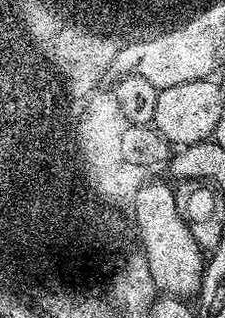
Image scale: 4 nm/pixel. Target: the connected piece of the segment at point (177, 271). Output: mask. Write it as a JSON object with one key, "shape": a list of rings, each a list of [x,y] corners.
{"shape":[[[147,182],[141,190],[140,201],[136,205],[133,226],[138,231],[138,239],[142,242],[142,251],[146,254],[146,267],[149,279],[159,290],[174,294],[174,297],[188,297],[202,283],[204,270],[204,252],[196,245],[192,233],[188,233],[188,225],[176,213],[174,187],[171,184]]]}

